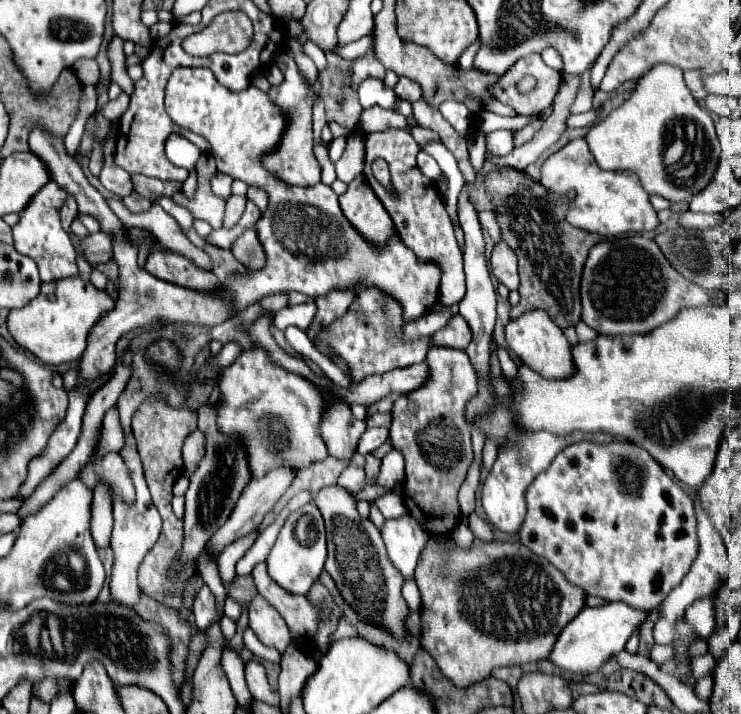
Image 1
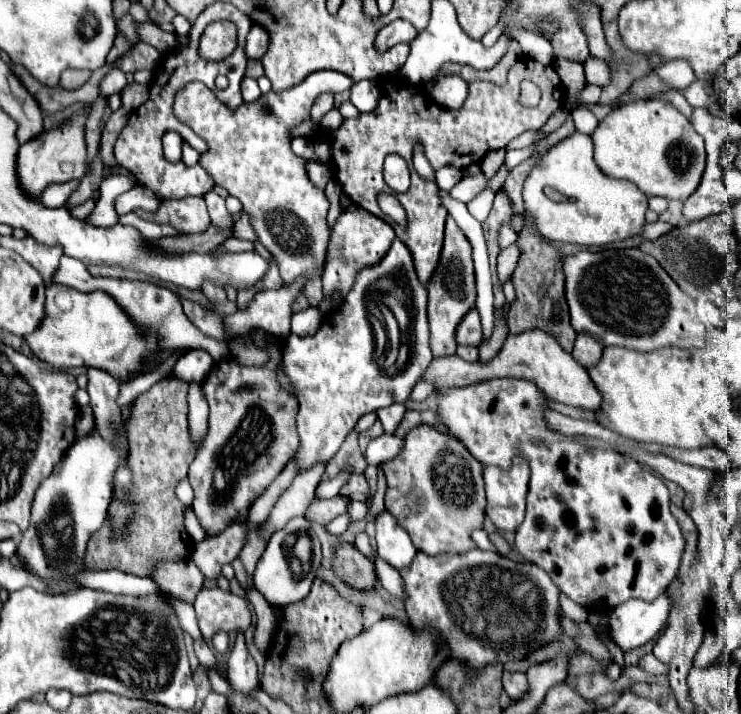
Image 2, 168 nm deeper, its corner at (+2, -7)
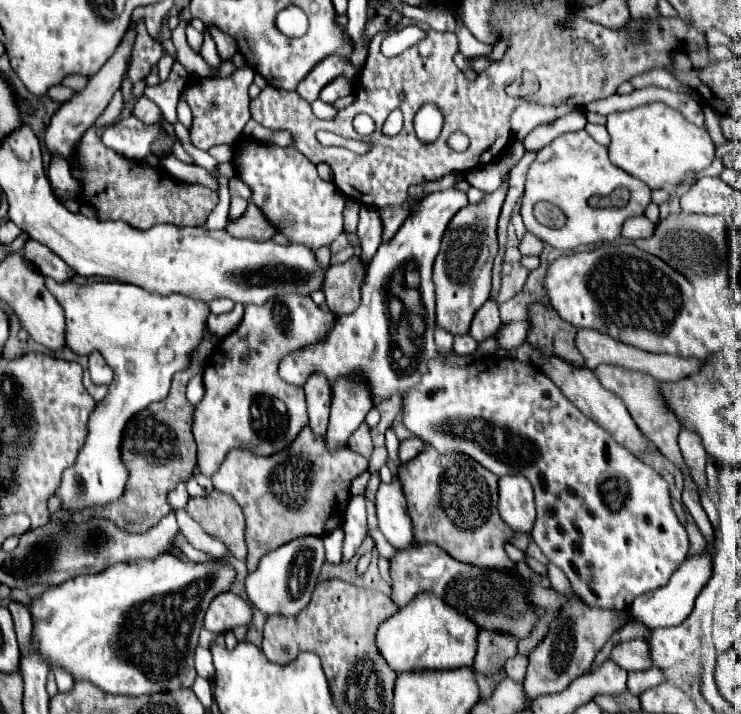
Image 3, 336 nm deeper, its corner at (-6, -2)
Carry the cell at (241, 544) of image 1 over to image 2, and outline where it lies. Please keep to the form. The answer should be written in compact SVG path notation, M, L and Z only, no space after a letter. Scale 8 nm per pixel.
M317 463L311 469L299 473L291 487L279 497L275 507L271 509L271 515L267 519L267 525L263 527L263 535L271 537L275 531L279 531L289 519L303 515L309 503L315 499L315 489L321 481L321 475L325 471L325 463Z

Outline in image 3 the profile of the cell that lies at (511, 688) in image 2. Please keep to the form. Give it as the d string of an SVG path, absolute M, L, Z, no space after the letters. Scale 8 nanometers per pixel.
M517 654L515 658L511 658L511 660L507 660L507 664L505 664L505 672L507 672L507 676L511 676L511 680L515 680L515 682L523 682L523 678L525 678L525 670L527 670L527 658L525 656L521 656L521 654Z

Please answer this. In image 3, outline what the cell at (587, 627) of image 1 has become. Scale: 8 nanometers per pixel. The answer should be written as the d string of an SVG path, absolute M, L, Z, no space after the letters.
M699 554L693 558L687 558L671 576L669 584L663 588L657 588L653 592L641 594L637 600L633 600L633 604L629 606L629 612L633 616L633 620L641 622L643 626L647 626L649 630L661 628L661 626L677 626L681 624L693 610L695 598L701 592L701 588L705 586L705 582L711 576L711 554Z

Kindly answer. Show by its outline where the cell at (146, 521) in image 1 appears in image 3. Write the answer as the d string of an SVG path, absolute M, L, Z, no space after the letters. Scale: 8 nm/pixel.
M93 352L93 356L89 356L89 372L91 372L93 384L109 386L113 380L113 370L105 364L105 360L99 352Z

